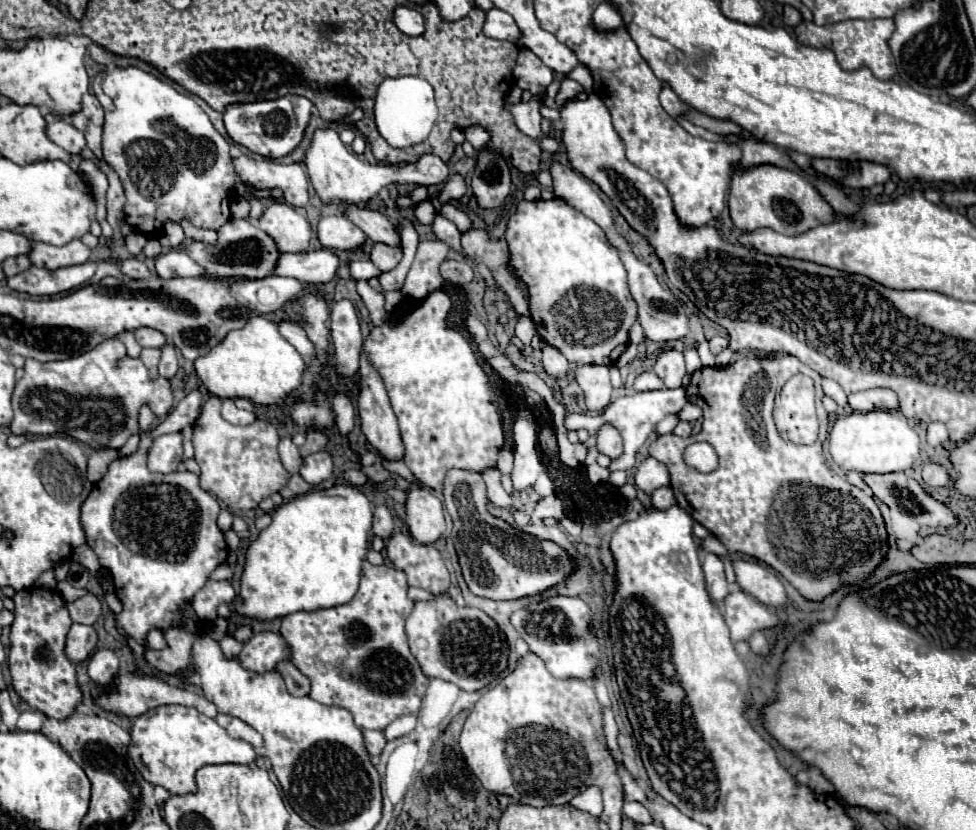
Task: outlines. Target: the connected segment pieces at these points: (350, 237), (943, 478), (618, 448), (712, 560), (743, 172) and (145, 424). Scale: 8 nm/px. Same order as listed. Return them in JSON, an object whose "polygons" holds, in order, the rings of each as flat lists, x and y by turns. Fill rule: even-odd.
{"polygons":[[[343,215,321,217,317,225,317,237,323,247,341,251,357,249,365,243,365,233]],[[927,463,923,467,923,481,931,487,943,487,947,485,949,481,949,473,941,467,941,465,933,465,933,463]],[[605,423,599,433,597,433,597,449,599,453,615,459,623,453,623,441,621,441,621,433,611,425,611,423]],[[707,553,705,559,703,559,703,571,705,571,707,591,709,591,711,599,715,603,721,603,731,589,731,585,727,585,727,581,725,581,723,561,715,553]],[[755,165,755,167,733,167,729,183,729,213,739,231,753,231,769,227,783,235,799,235,821,223,829,223,835,217,833,207,813,189,801,175,781,169,777,165]],[[143,405,141,411,139,411,139,425,141,425,141,431,149,431,155,423,155,415,151,411,149,405]]]}

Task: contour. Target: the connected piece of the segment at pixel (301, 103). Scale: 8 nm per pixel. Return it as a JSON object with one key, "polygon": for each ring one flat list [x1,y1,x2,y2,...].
{"polygon":[[285,95,279,99,255,101,255,103,231,103,225,107,223,121,229,137,235,143,247,147,257,155,277,159,277,157,285,157,299,145,307,121,311,117,311,105,313,103,309,99,297,95]]}

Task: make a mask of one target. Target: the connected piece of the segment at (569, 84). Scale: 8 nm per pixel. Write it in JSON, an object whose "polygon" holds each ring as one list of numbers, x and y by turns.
{"polygon":[[565,79,563,83,561,83,561,89,559,89,559,93,557,93,557,105,559,105,559,101,565,101,565,99,571,99,571,97,575,97,575,95,579,95,583,91,583,87,577,83,577,81,571,81,571,79]]}

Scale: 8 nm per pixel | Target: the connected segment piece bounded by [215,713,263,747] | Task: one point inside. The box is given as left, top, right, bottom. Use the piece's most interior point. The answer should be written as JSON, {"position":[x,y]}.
{"position":[236,727]}

